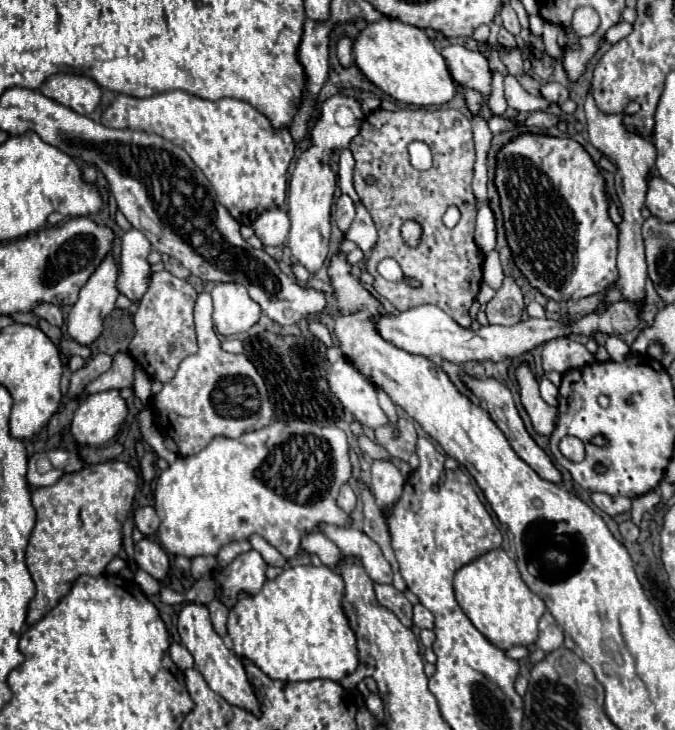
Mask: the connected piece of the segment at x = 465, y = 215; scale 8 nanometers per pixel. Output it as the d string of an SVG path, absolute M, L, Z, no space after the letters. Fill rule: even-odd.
M407 108L397 112L375 110L371 112L359 136L349 144L355 158L353 186L361 196L361 202L369 210L379 238L367 258L367 272L375 278L373 288L387 298L397 310L407 310L419 304L435 304L447 312L459 326L471 328L469 308L479 294L483 278L485 256L475 244L475 216L477 198L471 188L475 148L471 136L471 122L459 110L423 110ZM415 140L425 142L433 152L433 166L425 172L417 170L409 162L407 146ZM367 176L375 178L375 184L367 184ZM449 206L457 206L461 220L455 228L443 224L443 214ZM407 222L419 222L421 242L407 246L401 240L401 226ZM381 258L395 258L405 274L401 282L387 282L377 274ZM407 280L415 280L419 286L411 286Z

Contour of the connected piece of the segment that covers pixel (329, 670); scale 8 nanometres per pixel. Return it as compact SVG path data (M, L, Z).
M287 566L277 578L267 580L257 594L239 592L235 606L229 610L227 632L233 638L233 650L237 656L245 656L255 662L269 678L283 682L327 678L339 682L343 676L357 668L355 634L349 628L347 616L341 608L343 578L329 566Z

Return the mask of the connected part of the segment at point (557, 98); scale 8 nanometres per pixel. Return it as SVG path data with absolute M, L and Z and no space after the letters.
M548 82L543 84L541 88L541 96L547 100L547 102L565 102L569 100L569 91L565 86L561 86L559 82Z

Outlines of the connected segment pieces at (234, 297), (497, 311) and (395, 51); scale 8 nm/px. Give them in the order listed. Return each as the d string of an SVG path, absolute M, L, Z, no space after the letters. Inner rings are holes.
M217 284L213 296L213 324L217 334L233 336L247 332L259 318L261 308L255 304L241 284Z
M505 276L503 286L497 290L497 296L485 308L489 322L501 326L515 326L517 322L521 322L523 310L525 310L525 302L521 288L511 276Z
M383 16L383 20L367 24L365 30L355 38L353 56L361 72L397 102L415 106L441 106L457 94L457 82L453 80L445 58L417 26Z

